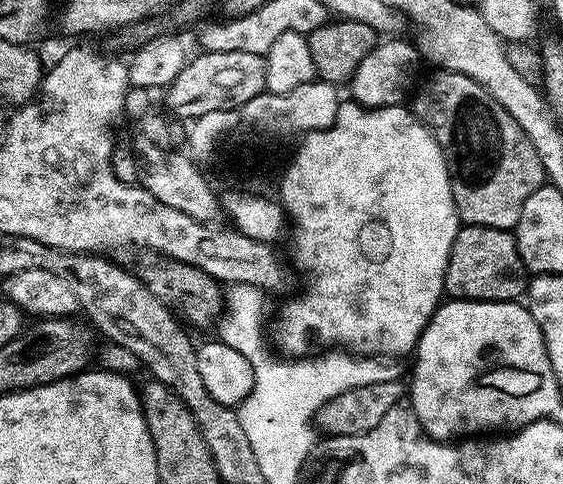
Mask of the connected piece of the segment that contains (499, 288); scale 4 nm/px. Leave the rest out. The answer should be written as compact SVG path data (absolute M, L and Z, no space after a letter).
M463 225L453 239L443 288L446 296L464 301L519 301L526 294L529 274L517 251L514 232L480 225Z

